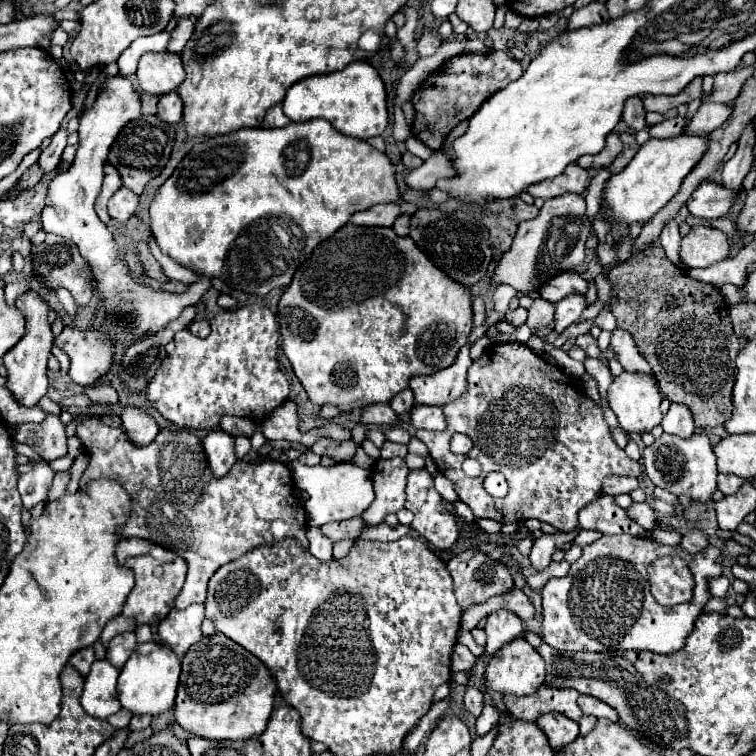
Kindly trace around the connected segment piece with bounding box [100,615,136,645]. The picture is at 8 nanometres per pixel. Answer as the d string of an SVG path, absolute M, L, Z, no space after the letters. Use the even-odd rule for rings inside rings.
M114 617L106 627L104 627L104 631L102 631L102 635L100 635L100 641L104 643L104 645L108 645L108 641L114 637L114 635L118 635L118 633L126 633L126 631L134 631L134 627L136 627L136 621L134 619L130 619L130 617Z

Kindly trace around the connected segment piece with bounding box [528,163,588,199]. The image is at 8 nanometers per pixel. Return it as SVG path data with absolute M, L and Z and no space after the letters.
M568 165L566 171L554 179L546 179L538 185L530 185L528 193L532 197L542 197L542 199L552 199L560 197L564 193L582 193L588 185L588 173L580 165Z

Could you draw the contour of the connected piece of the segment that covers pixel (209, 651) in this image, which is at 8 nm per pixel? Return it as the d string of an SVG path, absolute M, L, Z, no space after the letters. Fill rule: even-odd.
M214 633L192 645L182 657L174 713L178 725L192 735L214 741L250 739L264 733L274 707L274 693L276 681L268 667L242 645Z

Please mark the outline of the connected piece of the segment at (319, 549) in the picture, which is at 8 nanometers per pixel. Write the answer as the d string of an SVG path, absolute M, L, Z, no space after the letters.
M310 527L308 529L308 541L310 541L310 553L322 561L332 559L332 541L322 535L322 531L318 527Z

